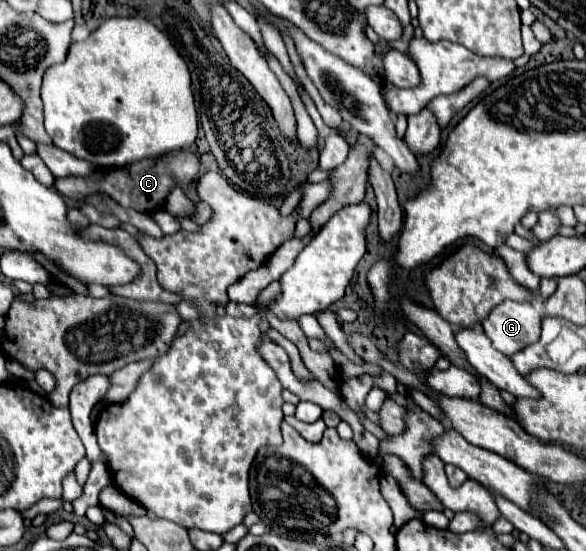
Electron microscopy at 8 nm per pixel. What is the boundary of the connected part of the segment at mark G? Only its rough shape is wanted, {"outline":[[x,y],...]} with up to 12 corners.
{"outline":[[500,302],[482,322],[504,356],[540,338],[530,302]]}

